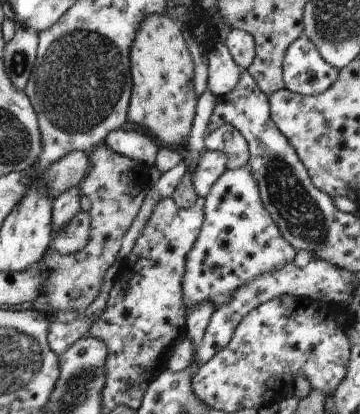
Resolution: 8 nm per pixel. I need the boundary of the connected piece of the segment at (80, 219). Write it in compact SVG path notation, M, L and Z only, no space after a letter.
M80 210L66 227L62 227L62 231L54 232L52 248L62 255L78 253L80 249L86 247L88 239L90 239L90 215Z

